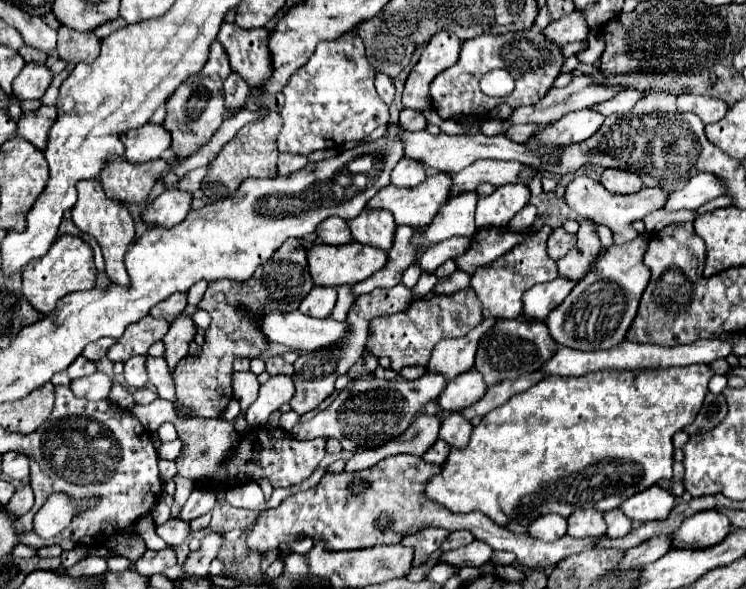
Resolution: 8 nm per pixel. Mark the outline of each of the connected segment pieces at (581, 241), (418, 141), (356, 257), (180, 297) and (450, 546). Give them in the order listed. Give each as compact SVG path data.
M583 220L577 232L577 244L561 260L557 260L559 276L567 280L585 278L591 270L591 264L597 260L599 252L601 252L601 242L599 242L595 224L589 220Z
M399 130L397 136L403 142L407 158L417 160L417 162L421 162L425 166L431 166L431 168L435 168L439 172L457 172L457 170L463 170L465 166L469 166L471 162L475 162L479 158L517 160L521 164L531 164L531 162L535 164L535 158L527 152L525 144L515 144L507 136L485 136L481 132L477 132L477 134L461 134L461 136L449 136L449 134L431 136L427 130L421 130L421 132Z
M349 242L343 246L329 246L329 244L313 244L307 252L309 274L315 286L333 286L339 288L343 284L357 284L367 280L375 270L387 264L387 252L375 250L373 246L363 246L359 242Z
M173 294L171 298L167 298L167 302L159 302L159 306L153 306L151 308L151 316L153 318L167 318L169 322L173 318L177 318L183 308L187 306L187 294Z
M457 530L457 532L451 532L443 544L441 544L441 550L447 552L447 550L455 550L459 546L467 546L469 542L473 542L473 536L469 534L469 530Z

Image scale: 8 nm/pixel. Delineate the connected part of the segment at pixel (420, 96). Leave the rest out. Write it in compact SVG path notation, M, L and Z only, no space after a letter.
M437 32L425 46L419 62L413 66L405 90L403 90L403 106L413 110L425 110L431 106L429 84L433 78L445 68L453 66L459 60L461 40L449 32Z

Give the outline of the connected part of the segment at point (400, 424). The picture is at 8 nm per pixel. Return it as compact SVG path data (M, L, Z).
M425 372L425 376L407 382L407 380L381 380L375 376L353 380L349 388L335 390L317 410L301 416L301 424L291 430L293 438L299 440L311 440L317 436L325 438L337 438L347 452L357 450L369 450L383 446L391 438L397 438L407 430L407 426L415 420L419 410L431 402L437 400L443 392L443 386L447 386L447 380L443 374L431 374Z

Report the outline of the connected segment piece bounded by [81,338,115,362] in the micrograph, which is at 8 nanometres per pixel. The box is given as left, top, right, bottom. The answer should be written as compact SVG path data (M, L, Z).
M99 338L99 342L91 342L91 346L87 346L81 356L87 358L87 360L91 360L91 362L97 362L97 360L101 360L107 354L107 348L113 342L115 342L113 338Z

